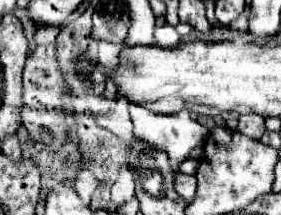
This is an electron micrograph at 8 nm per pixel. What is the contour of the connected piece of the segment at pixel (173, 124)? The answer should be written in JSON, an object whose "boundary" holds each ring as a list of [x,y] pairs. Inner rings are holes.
{"boundary":[[[128,102],[128,108],[130,108],[130,118],[134,122],[134,136],[148,142],[152,148],[166,150],[170,156],[172,168],[178,168],[178,164],[182,160],[186,160],[188,154],[196,146],[202,146],[206,136],[208,136],[208,128],[198,124],[196,120],[192,120],[190,112],[182,110],[176,114],[154,114],[154,112],[148,112],[148,108],[142,108],[140,104],[132,104],[132,102]]]}

